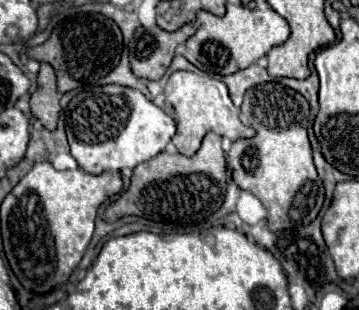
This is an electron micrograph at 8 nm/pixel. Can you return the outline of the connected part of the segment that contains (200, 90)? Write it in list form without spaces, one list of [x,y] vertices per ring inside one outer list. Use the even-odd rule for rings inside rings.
[[[178,70],[168,78],[164,96],[166,96],[164,112],[170,114],[178,126],[174,144],[182,156],[194,156],[206,132],[216,132],[218,136],[226,136],[232,142],[252,136],[252,128],[246,128],[240,122],[240,110],[232,104],[228,96],[228,88],[222,80],[216,80],[208,74],[194,74],[194,72]]]

